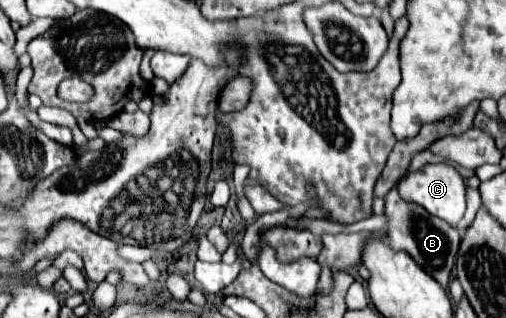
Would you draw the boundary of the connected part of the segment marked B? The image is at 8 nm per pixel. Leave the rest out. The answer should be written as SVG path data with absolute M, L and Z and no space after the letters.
M394 186L384 198L384 216L388 218L388 226L384 230L388 244L392 244L392 248L396 248L396 250L408 252L430 276L434 276L446 288L450 282L454 256L456 256L458 244L460 244L458 232L454 228L450 228L450 224L444 224L444 220L440 220L440 218L430 220L432 216L422 206L408 202L400 196L398 186Z

